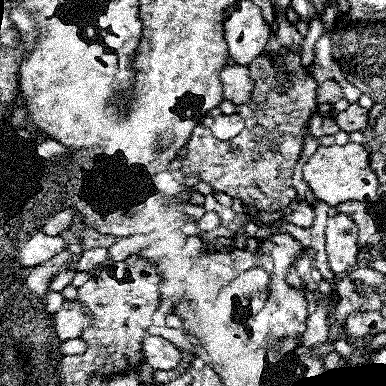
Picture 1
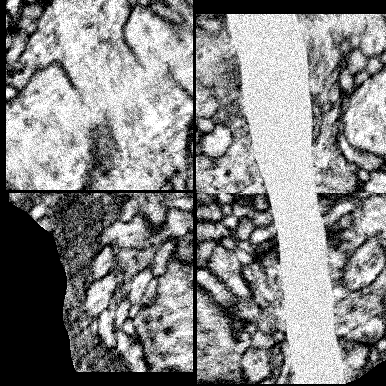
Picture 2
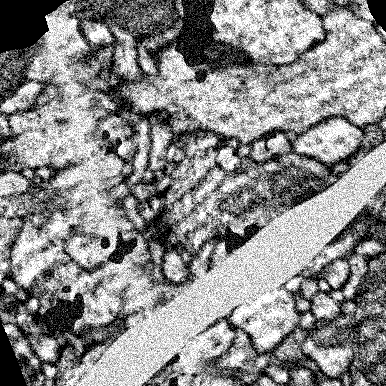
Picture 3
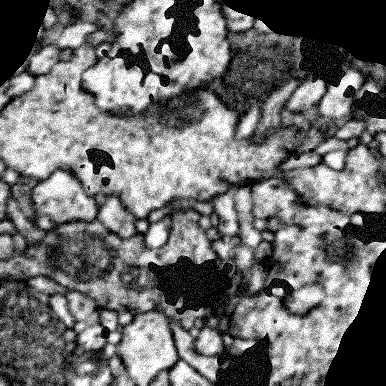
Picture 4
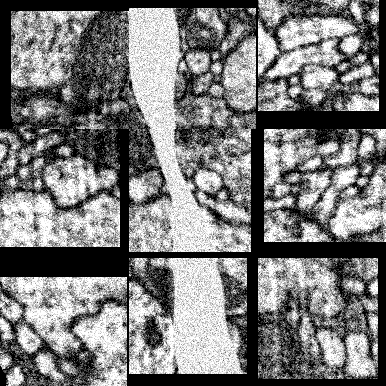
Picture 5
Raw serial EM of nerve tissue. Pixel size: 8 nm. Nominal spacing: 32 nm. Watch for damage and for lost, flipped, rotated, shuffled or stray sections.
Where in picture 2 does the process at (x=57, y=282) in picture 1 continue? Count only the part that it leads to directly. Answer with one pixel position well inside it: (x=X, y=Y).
(x=122, y=311)

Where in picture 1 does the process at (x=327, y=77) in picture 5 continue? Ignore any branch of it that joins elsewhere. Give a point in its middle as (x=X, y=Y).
(x=304, y=217)

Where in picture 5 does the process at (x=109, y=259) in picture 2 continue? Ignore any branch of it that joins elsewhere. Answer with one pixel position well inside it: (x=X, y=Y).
(x=334, y=352)

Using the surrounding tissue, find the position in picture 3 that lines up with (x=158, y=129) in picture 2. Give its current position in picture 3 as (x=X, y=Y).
(x=234, y=111)

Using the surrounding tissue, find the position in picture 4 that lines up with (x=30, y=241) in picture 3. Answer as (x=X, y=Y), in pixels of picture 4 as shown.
(x=360, y=286)

